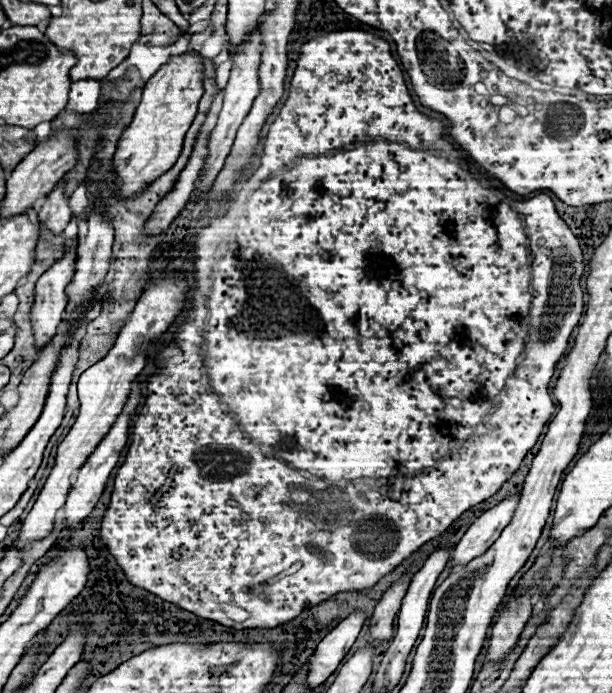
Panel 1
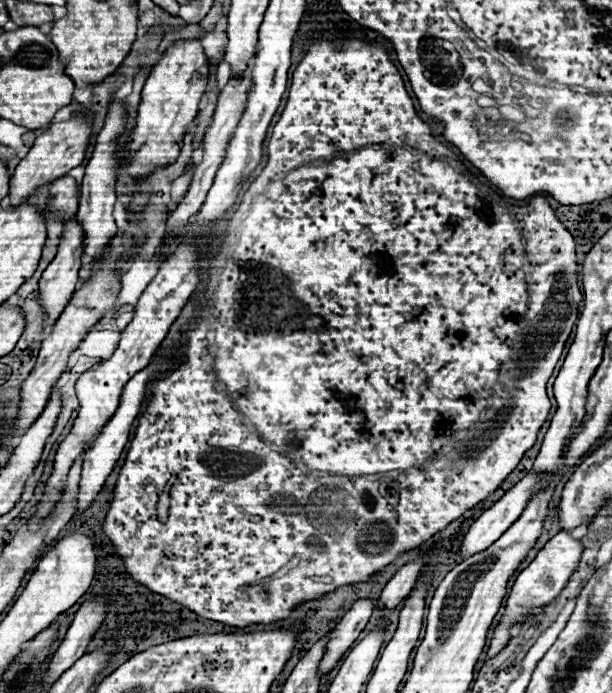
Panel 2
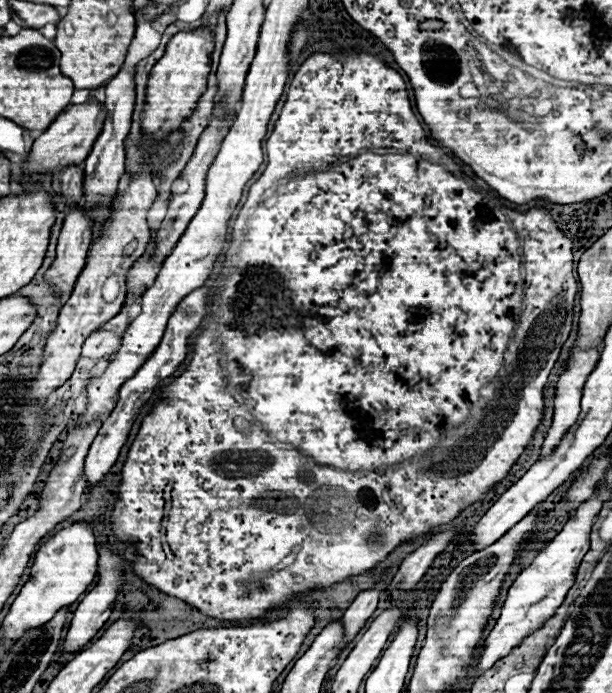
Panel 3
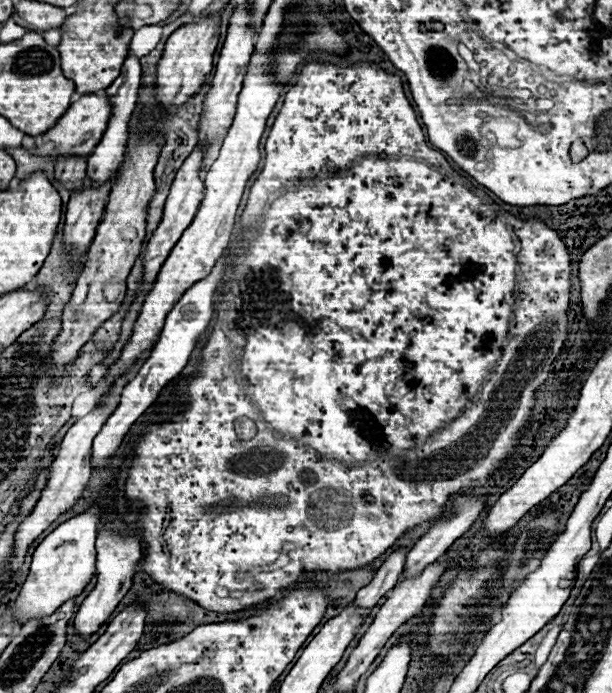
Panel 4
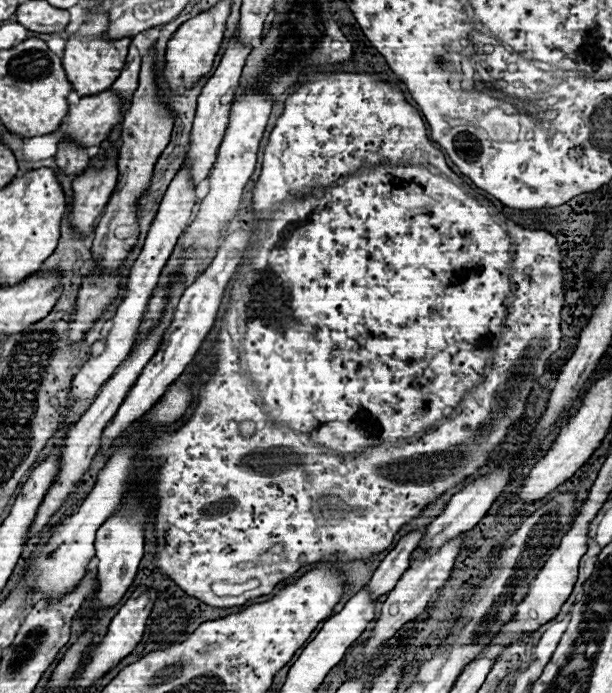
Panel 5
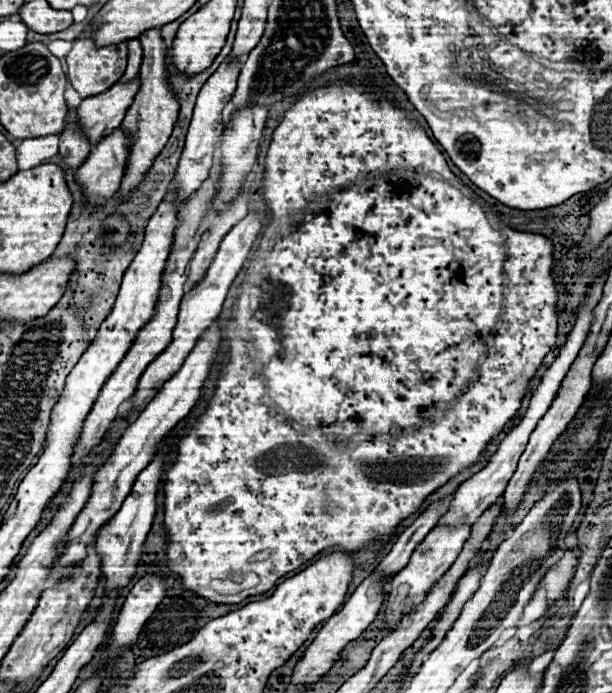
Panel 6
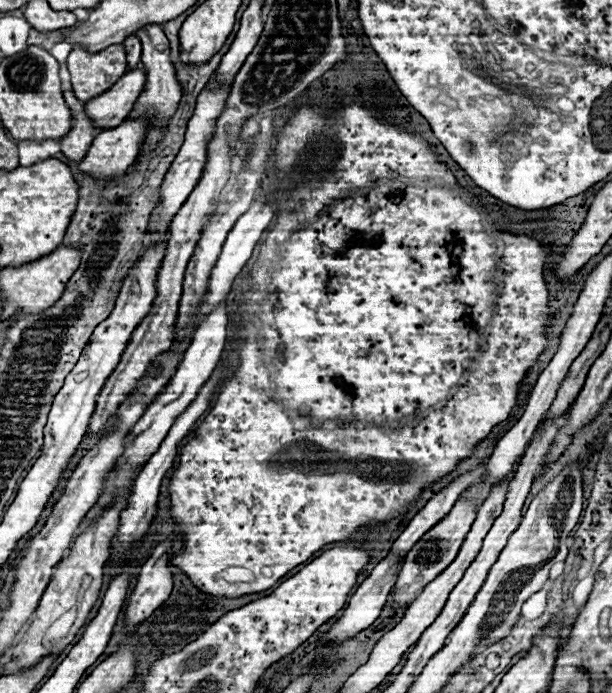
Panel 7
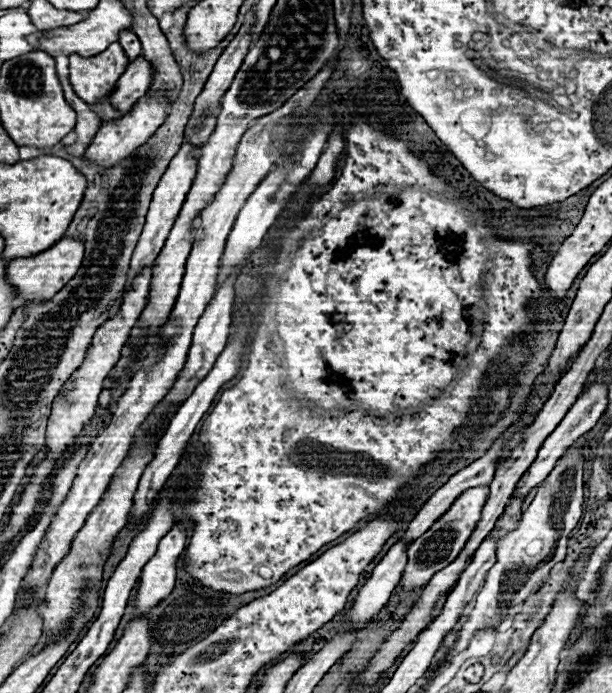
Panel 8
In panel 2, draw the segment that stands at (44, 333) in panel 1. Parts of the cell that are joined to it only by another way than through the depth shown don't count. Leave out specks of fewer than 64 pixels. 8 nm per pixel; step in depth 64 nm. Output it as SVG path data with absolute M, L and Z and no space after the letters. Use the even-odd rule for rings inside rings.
M70 218L64 222L64 232L62 232L62 238L58 244L58 254L40 278L40 294L42 294L42 306L46 310L46 324L48 326L52 326L56 322L56 318L60 316L60 312L64 310L68 300L72 298L72 292L76 290L78 270L82 268L82 256L84 256L84 238L86 238L86 234L76 218Z

